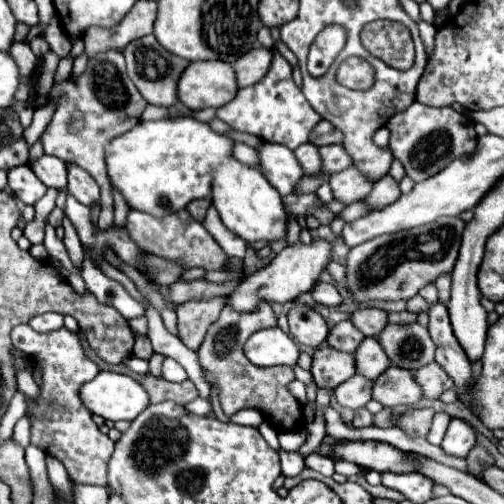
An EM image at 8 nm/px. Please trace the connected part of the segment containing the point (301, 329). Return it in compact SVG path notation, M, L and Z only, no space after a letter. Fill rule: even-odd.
M295 306L289 312L291 334L307 348L317 348L325 342L329 328L319 312L309 306Z

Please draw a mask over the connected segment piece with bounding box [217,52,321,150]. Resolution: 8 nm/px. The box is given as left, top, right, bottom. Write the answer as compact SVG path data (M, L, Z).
M275 52L273 64L265 78L249 88L239 90L229 104L217 108L217 118L229 124L233 130L259 136L265 142L283 144L289 150L305 144L309 140L309 132L321 120L321 116L313 112L311 104L305 100L301 88L293 82L291 64L279 52Z

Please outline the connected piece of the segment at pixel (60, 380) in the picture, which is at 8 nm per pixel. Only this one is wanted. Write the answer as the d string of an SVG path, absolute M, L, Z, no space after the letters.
M21 324L13 328L11 340L25 356L33 356L43 370L41 394L37 400L29 400L27 410L27 416L31 418L31 444L61 460L73 482L107 486L107 462L113 454L113 442L109 436L99 432L89 408L85 408L79 396L81 384L99 374L99 368L85 356L81 336L67 328L37 334L31 326Z

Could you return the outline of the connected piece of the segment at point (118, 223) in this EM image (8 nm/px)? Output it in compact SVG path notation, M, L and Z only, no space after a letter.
M113 188L113 200L114 200L114 220L113 225L117 228L125 226L129 207L125 202L122 194L117 192L117 188Z

